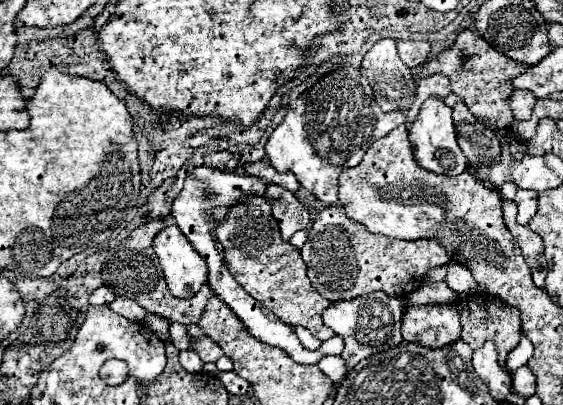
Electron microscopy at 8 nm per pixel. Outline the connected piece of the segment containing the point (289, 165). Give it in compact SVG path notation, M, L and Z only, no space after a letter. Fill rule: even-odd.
M348 65L348 69L340 67L334 73L326 75L320 79L318 85L314 85L306 95L298 97L296 101L290 103L288 115L284 121L274 129L272 137L266 143L266 155L270 165L276 171L292 171L296 179L300 181L302 187L306 187L316 199L320 199L326 205L334 205L338 201L338 177L344 169L354 167L356 163L362 161L366 149L380 137L388 135L392 129L398 125L406 123L406 115L396 111L396 113L382 113L382 109L376 105L372 87L364 79L360 69L354 69Z

